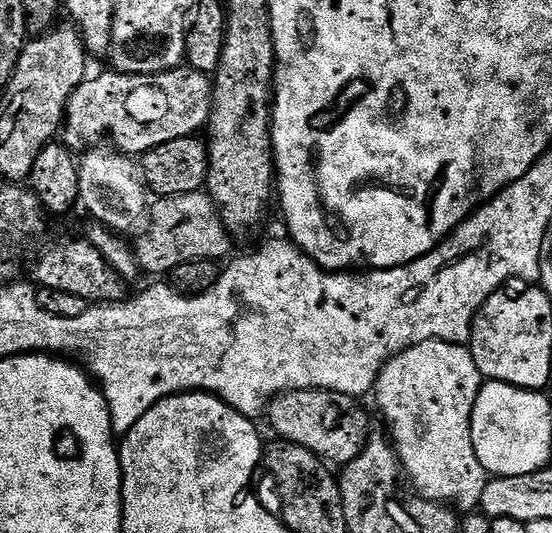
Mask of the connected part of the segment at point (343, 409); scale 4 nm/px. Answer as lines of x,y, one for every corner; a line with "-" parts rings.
309,388
299,392
283,392
274,397
268,404
268,417
283,441
304,446
331,465
345,466
366,449
372,435
370,420
358,404
361,403
352,396
323,388

